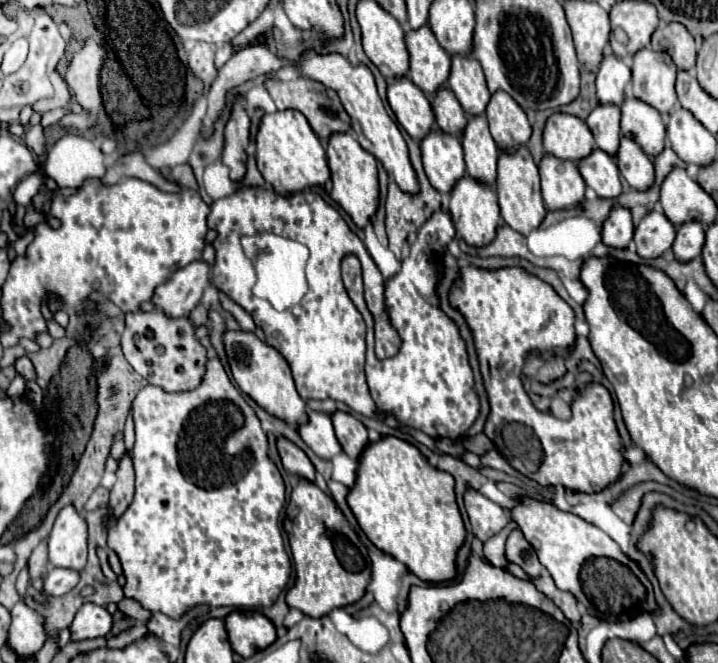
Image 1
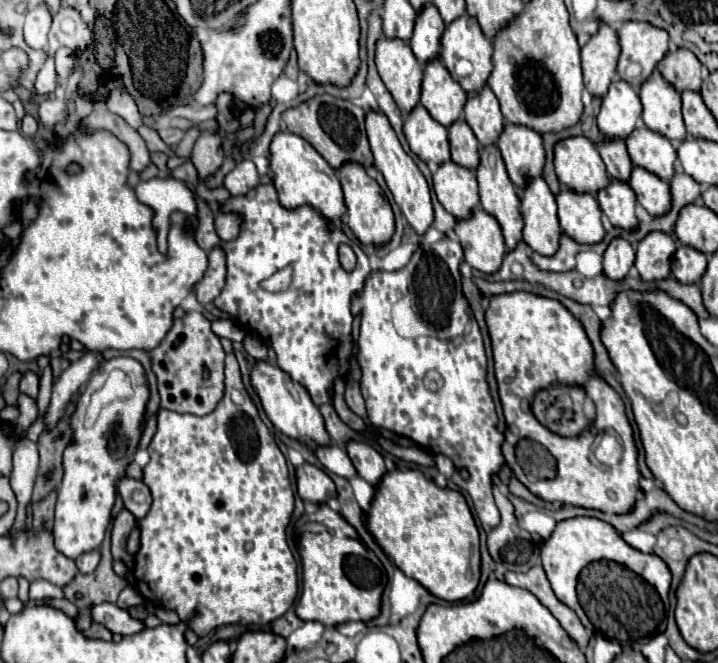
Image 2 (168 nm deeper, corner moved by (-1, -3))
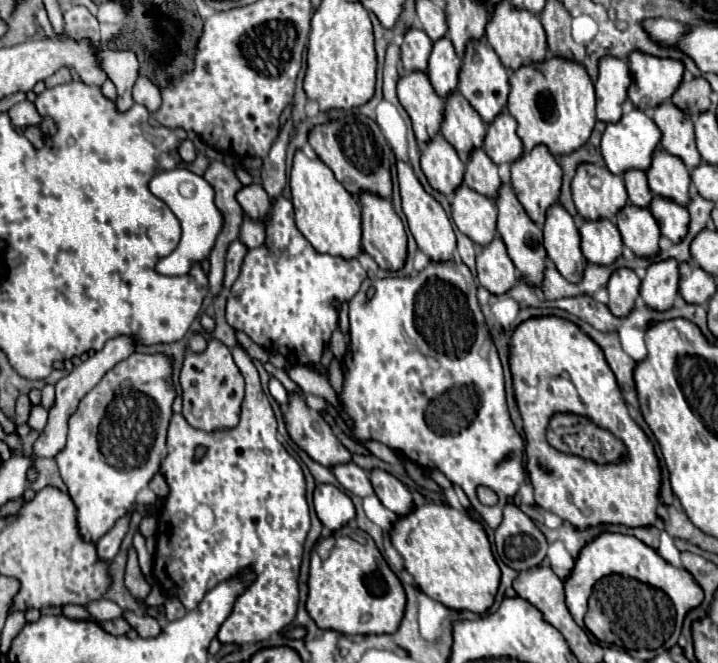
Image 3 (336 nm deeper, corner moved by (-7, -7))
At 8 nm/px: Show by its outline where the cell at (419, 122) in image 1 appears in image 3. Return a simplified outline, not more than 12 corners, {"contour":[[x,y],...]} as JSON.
{"contour":[[432,138],[420,164],[436,192],[452,196],[466,164],[442,138]]}

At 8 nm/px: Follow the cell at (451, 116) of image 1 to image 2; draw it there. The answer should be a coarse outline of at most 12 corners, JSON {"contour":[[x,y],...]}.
{"contour":[[464,118],[448,128],[452,160],[474,170],[478,140]]}

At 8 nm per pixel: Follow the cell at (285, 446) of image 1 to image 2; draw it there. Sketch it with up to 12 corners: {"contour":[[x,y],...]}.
{"contour":[[312,464],[296,468],[300,498],[324,504],[336,496],[330,476]]}

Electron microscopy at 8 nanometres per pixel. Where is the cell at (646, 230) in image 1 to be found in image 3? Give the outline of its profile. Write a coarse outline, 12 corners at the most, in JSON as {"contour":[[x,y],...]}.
{"contour":[[654,262],[640,296],[652,310],[672,308],[678,262]]}

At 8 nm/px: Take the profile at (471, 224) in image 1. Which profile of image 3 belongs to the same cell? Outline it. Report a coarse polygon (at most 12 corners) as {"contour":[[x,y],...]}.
{"contour":[[500,236],[478,252],[480,284],[494,296],[518,284]]}

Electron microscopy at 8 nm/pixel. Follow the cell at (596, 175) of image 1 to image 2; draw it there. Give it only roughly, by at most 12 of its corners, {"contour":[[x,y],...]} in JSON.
{"contour":[[608,182],[596,200],[614,226],[636,228],[636,194]]}

